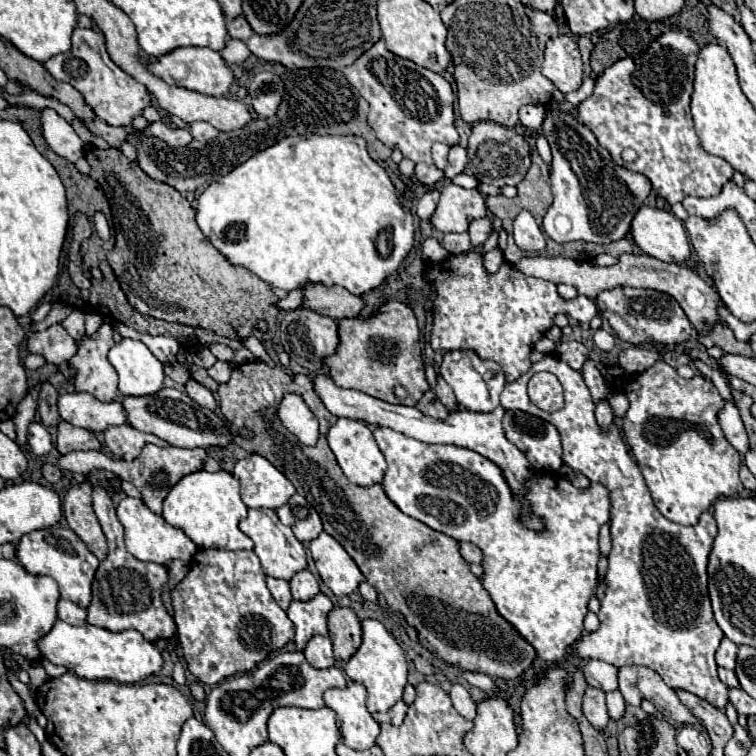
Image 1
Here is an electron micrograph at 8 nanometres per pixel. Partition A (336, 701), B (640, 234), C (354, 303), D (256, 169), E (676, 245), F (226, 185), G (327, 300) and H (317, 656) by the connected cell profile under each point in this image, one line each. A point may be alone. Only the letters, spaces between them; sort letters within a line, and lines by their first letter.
A
B E
C G
D F
H

